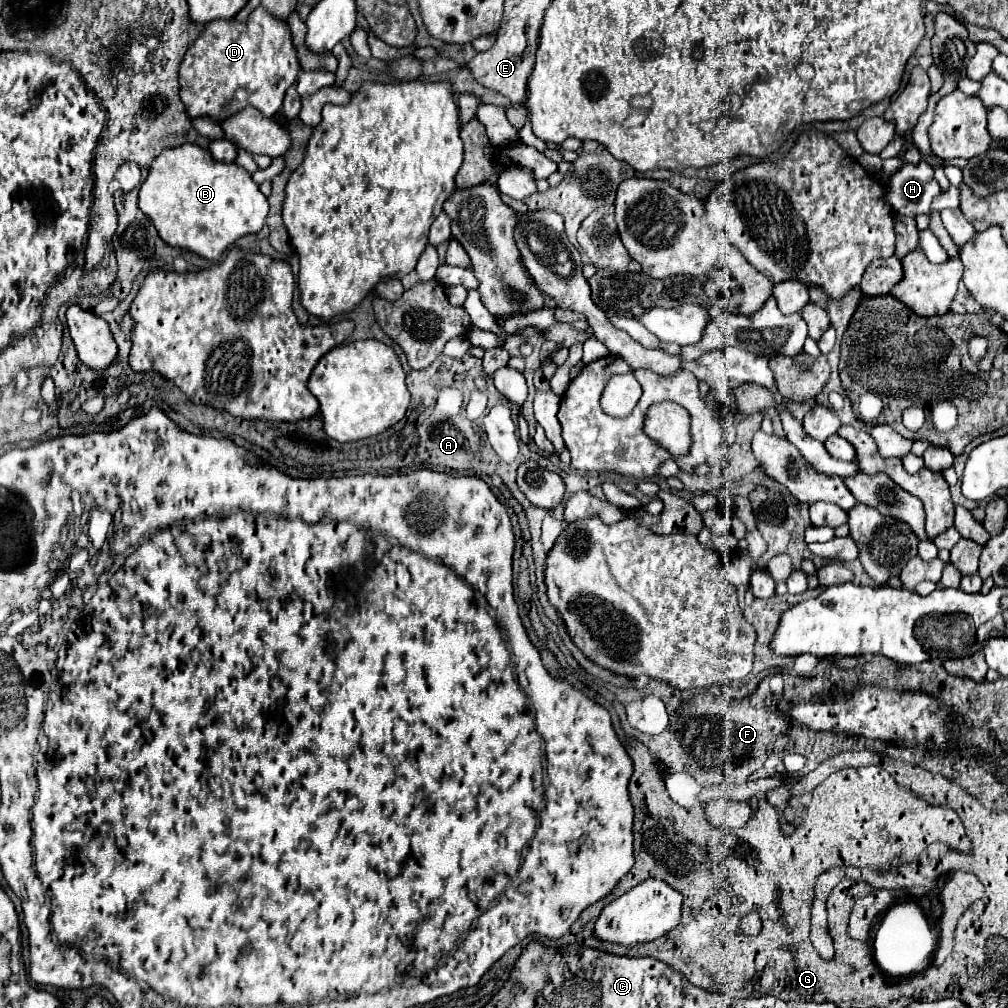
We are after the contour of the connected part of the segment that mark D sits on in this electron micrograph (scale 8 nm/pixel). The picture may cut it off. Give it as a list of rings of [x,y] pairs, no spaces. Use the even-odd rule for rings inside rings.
[[[257,7],[251,13],[251,19],[247,19],[247,23],[239,23],[239,21],[211,21],[207,23],[205,31],[197,37],[197,41],[187,49],[185,59],[181,63],[179,69],[179,85],[181,85],[181,101],[187,109],[187,113],[197,119],[197,117],[211,117],[213,121],[221,123],[225,121],[229,115],[241,111],[245,105],[253,105],[259,111],[263,111],[263,115],[271,117],[275,115],[285,99],[285,91],[297,81],[301,71],[299,59],[297,59],[297,51],[293,45],[293,37],[291,37],[291,29],[285,21],[275,19],[273,15],[269,15],[263,7]]]

